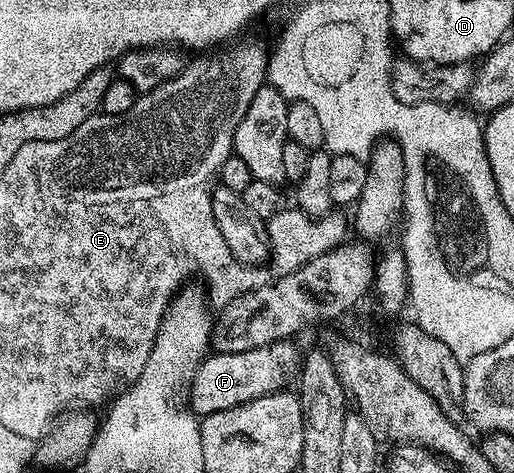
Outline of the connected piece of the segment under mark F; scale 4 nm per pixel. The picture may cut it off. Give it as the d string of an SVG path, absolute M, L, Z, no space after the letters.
M291 339L270 343L267 347L249 349L245 353L211 353L199 364L195 382L189 388L189 403L196 416L217 413L221 409L233 409L245 401L271 395L280 390L287 378L296 374L301 363L301 351L294 347Z

